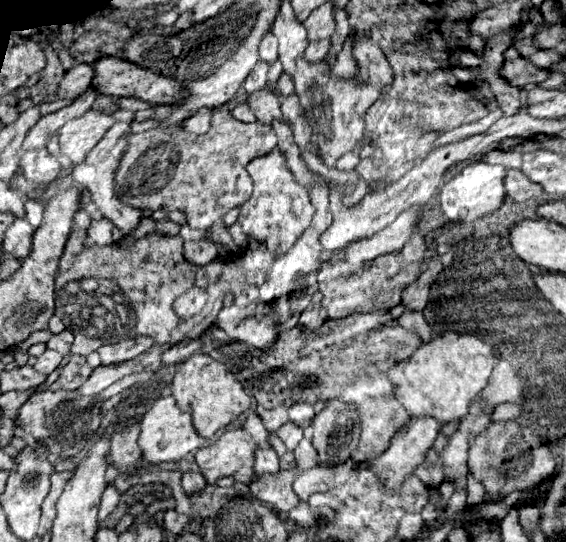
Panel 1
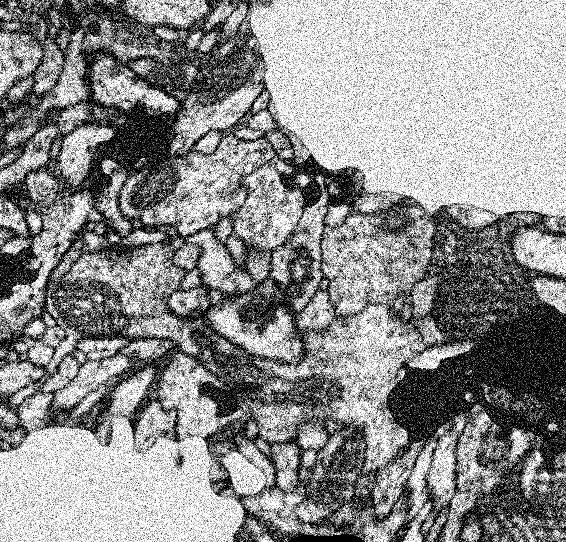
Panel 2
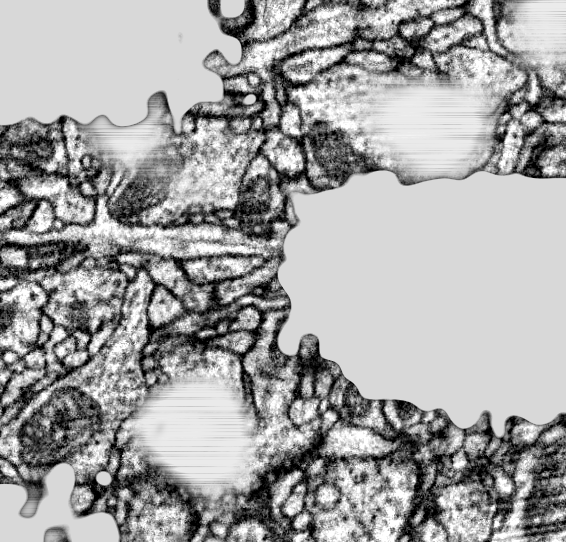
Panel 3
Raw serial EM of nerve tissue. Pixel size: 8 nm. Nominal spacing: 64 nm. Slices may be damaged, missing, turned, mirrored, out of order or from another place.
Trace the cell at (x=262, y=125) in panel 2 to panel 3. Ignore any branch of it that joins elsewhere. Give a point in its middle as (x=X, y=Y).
(x=284, y=153)

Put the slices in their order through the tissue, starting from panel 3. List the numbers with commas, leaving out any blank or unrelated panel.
3, 1, 2

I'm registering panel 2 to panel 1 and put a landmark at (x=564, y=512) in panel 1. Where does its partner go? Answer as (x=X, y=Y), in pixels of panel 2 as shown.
(x=534, y=486)

